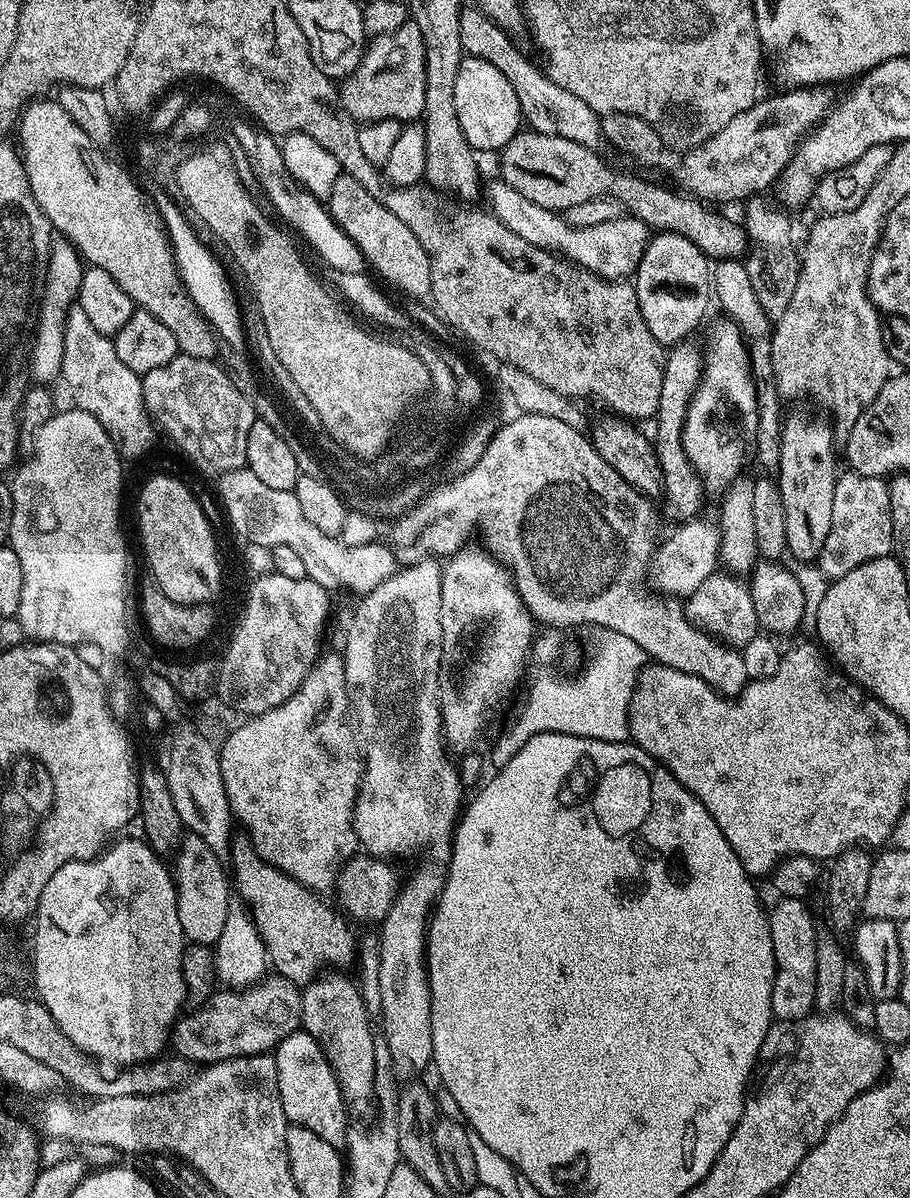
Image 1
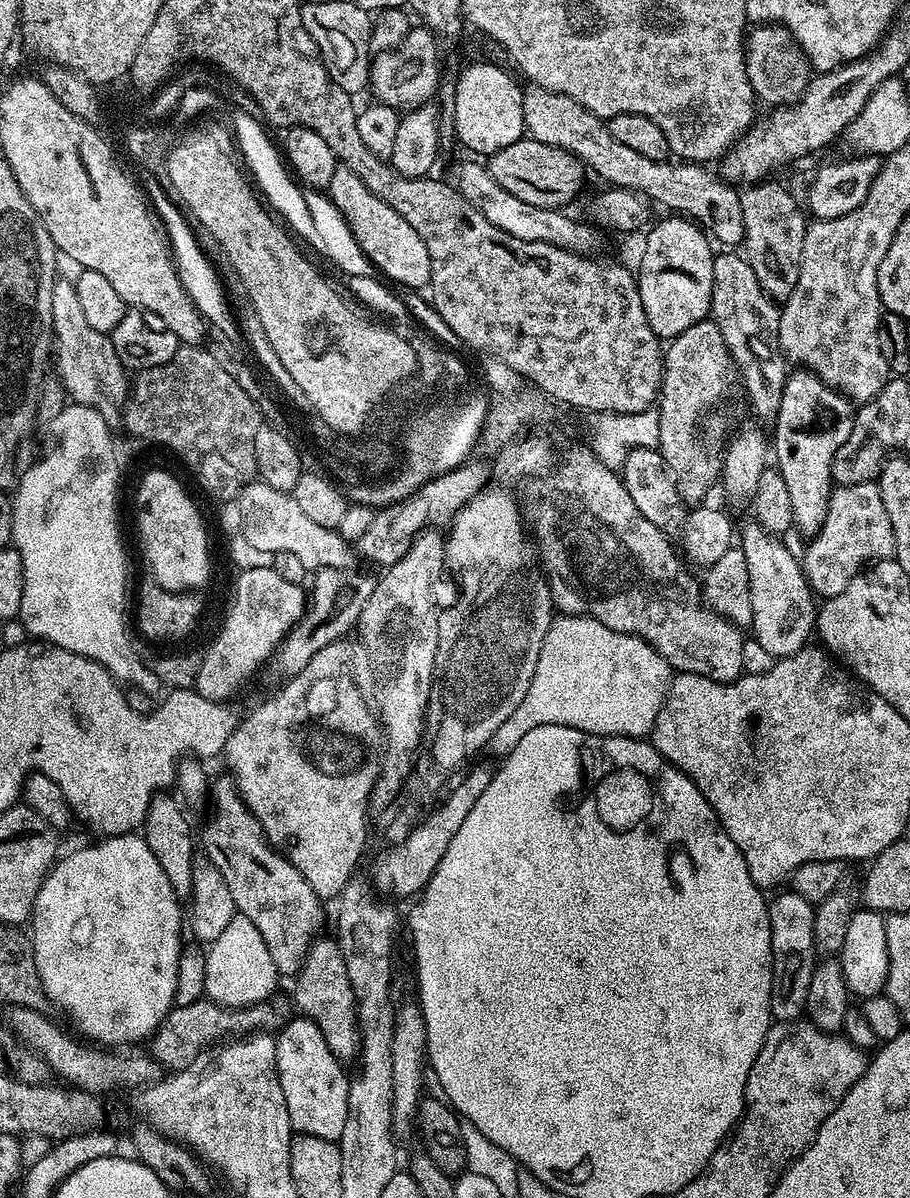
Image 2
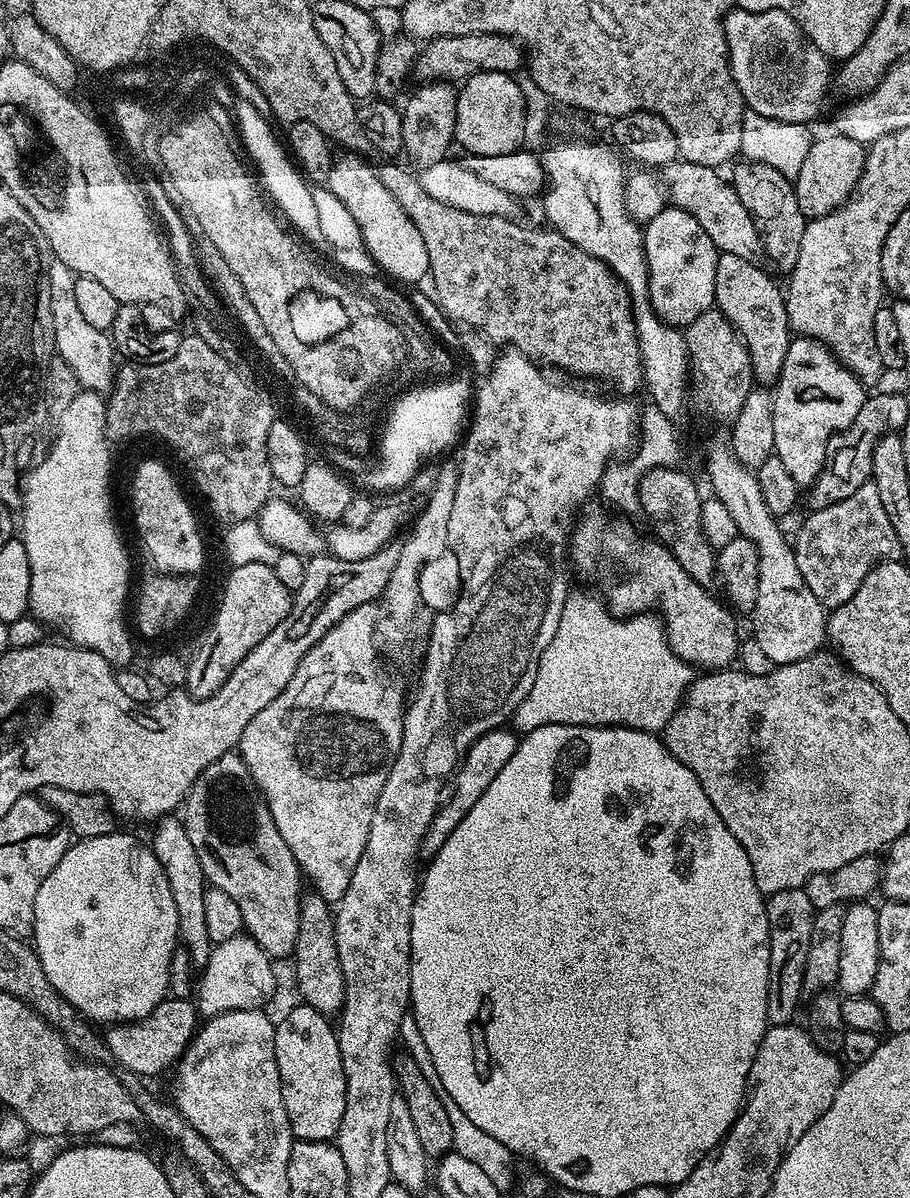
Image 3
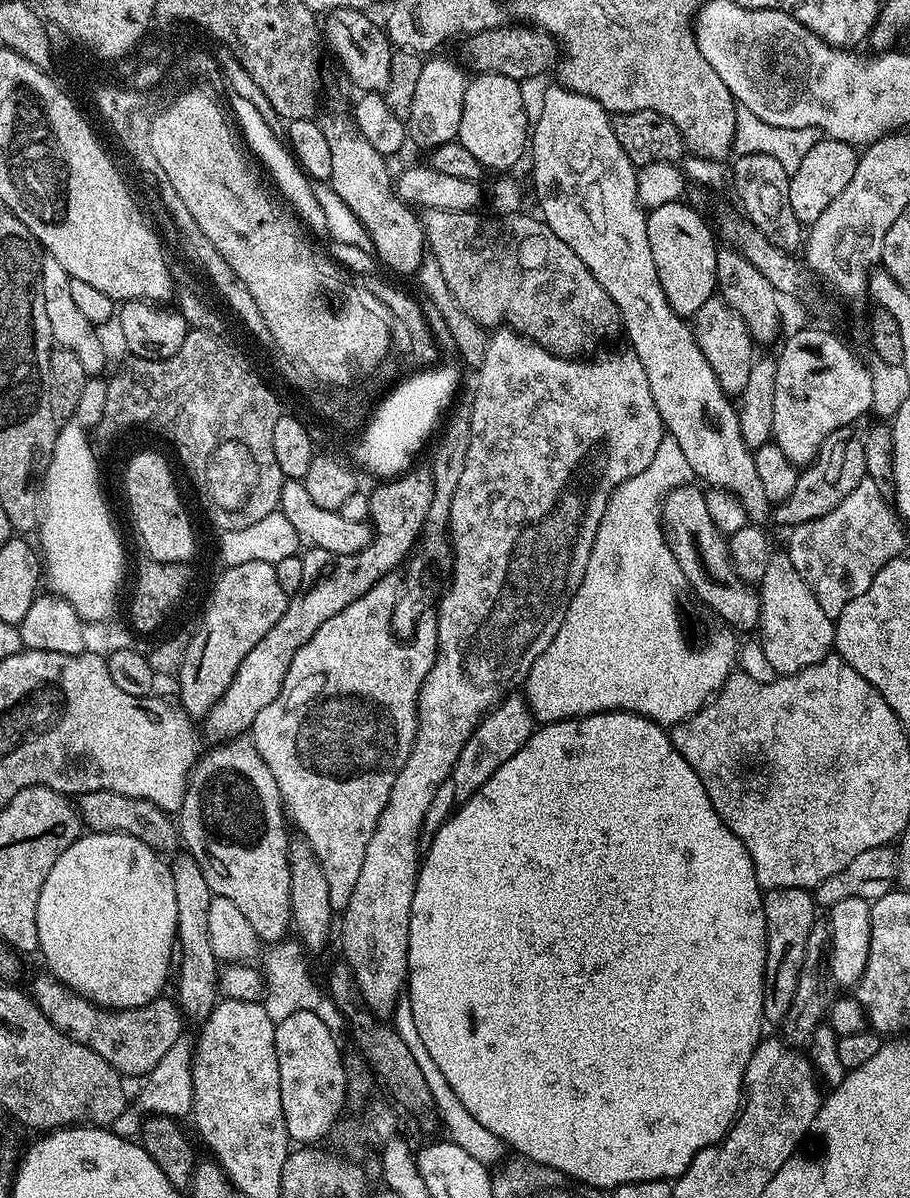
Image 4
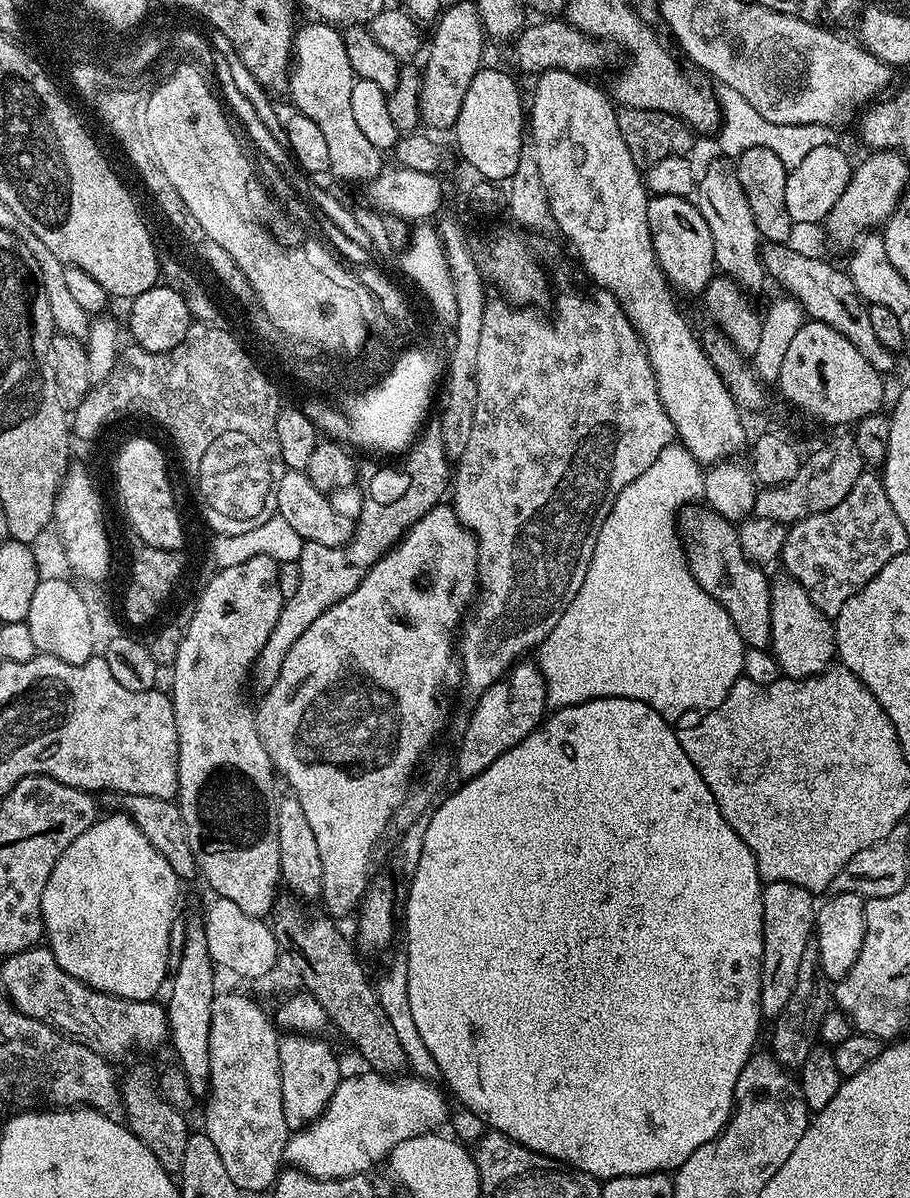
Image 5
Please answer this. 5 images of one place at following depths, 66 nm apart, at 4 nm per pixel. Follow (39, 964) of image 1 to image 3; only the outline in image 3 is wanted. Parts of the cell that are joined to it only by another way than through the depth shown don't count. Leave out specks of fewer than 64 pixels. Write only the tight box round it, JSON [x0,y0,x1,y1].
[32,830,179,1025]

